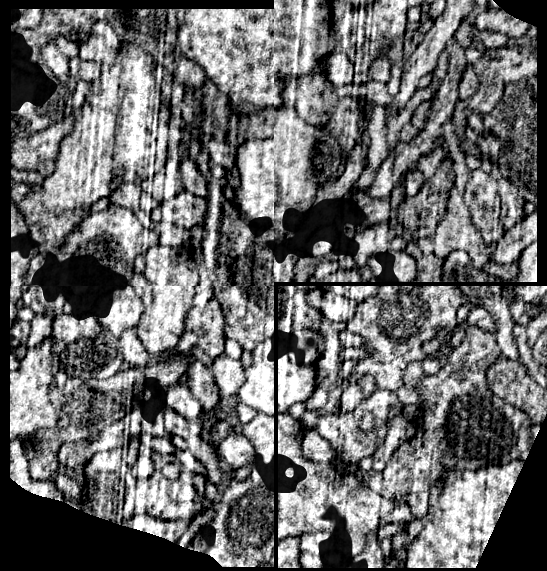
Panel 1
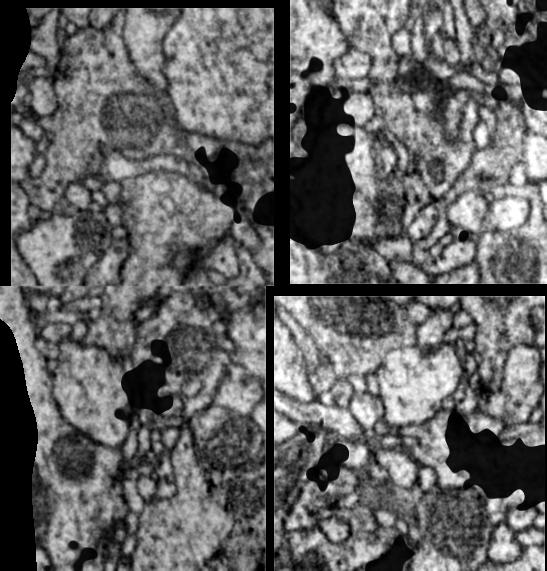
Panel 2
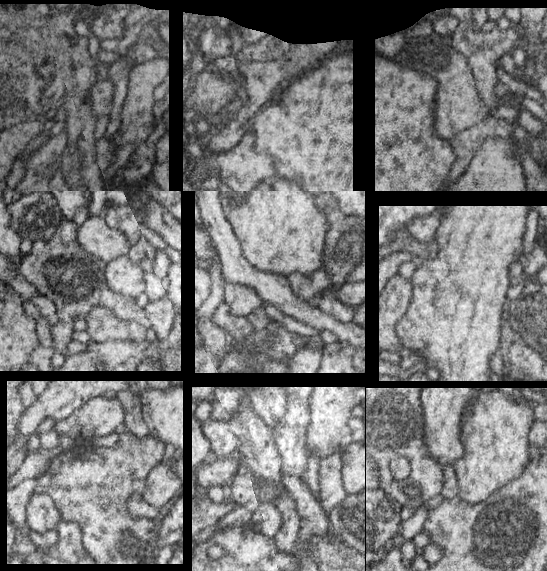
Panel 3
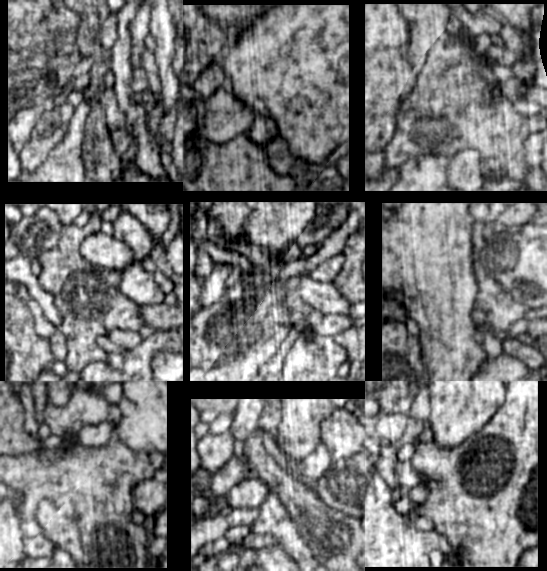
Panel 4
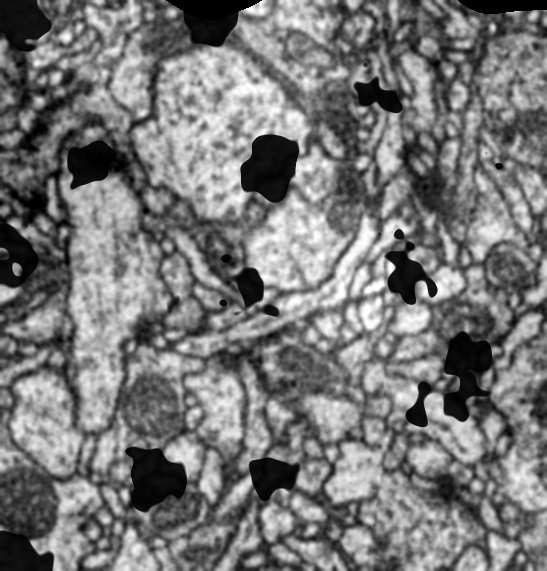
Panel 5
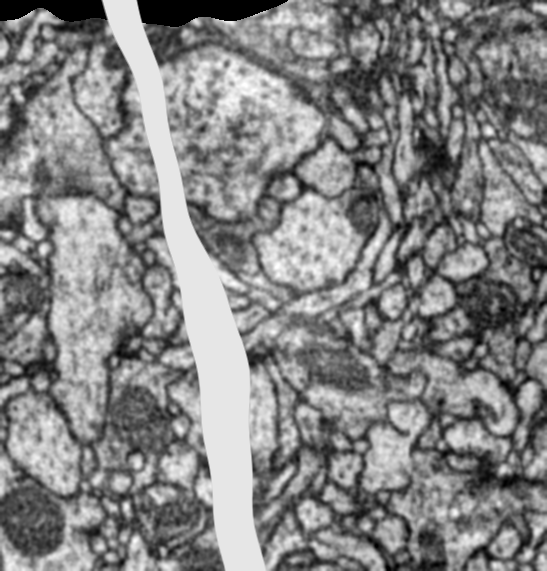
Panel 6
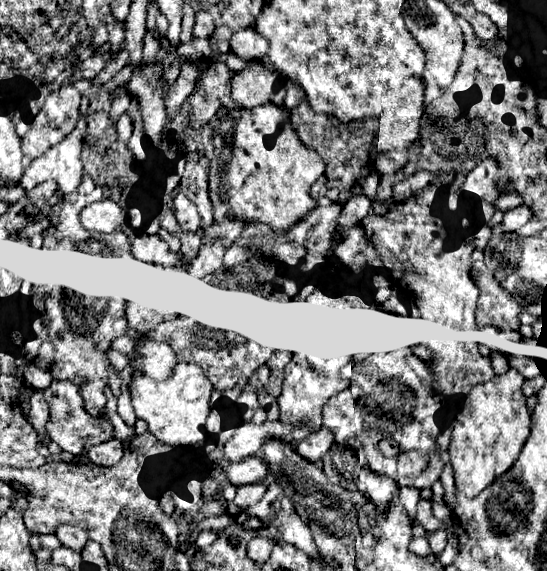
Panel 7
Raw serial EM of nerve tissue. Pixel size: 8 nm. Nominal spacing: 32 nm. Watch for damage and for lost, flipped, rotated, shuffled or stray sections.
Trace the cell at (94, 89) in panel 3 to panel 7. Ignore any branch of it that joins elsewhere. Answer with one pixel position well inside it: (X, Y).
(119, 7)

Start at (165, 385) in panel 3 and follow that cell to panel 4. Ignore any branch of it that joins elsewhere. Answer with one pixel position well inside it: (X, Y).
(167, 369)

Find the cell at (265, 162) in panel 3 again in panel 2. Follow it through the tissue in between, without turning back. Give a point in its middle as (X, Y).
(354, 109)

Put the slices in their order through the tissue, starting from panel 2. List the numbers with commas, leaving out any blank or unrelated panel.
2, 7, 1, 4, 6, 5, 3

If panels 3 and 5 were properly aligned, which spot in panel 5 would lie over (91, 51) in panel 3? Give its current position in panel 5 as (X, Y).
(479, 52)

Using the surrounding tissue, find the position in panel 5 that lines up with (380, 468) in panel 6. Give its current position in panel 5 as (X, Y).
(348, 477)

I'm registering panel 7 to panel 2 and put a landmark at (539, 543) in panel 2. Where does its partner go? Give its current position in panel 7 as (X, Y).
(58, 565)

